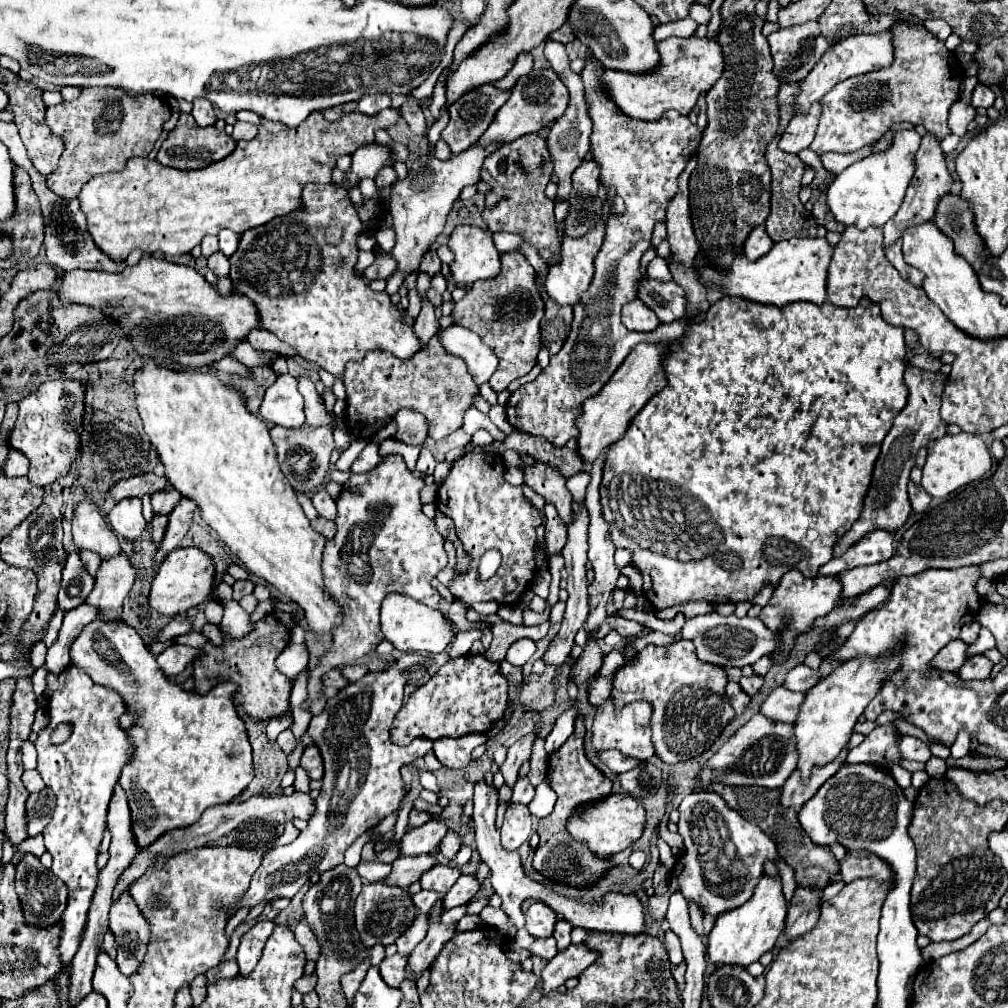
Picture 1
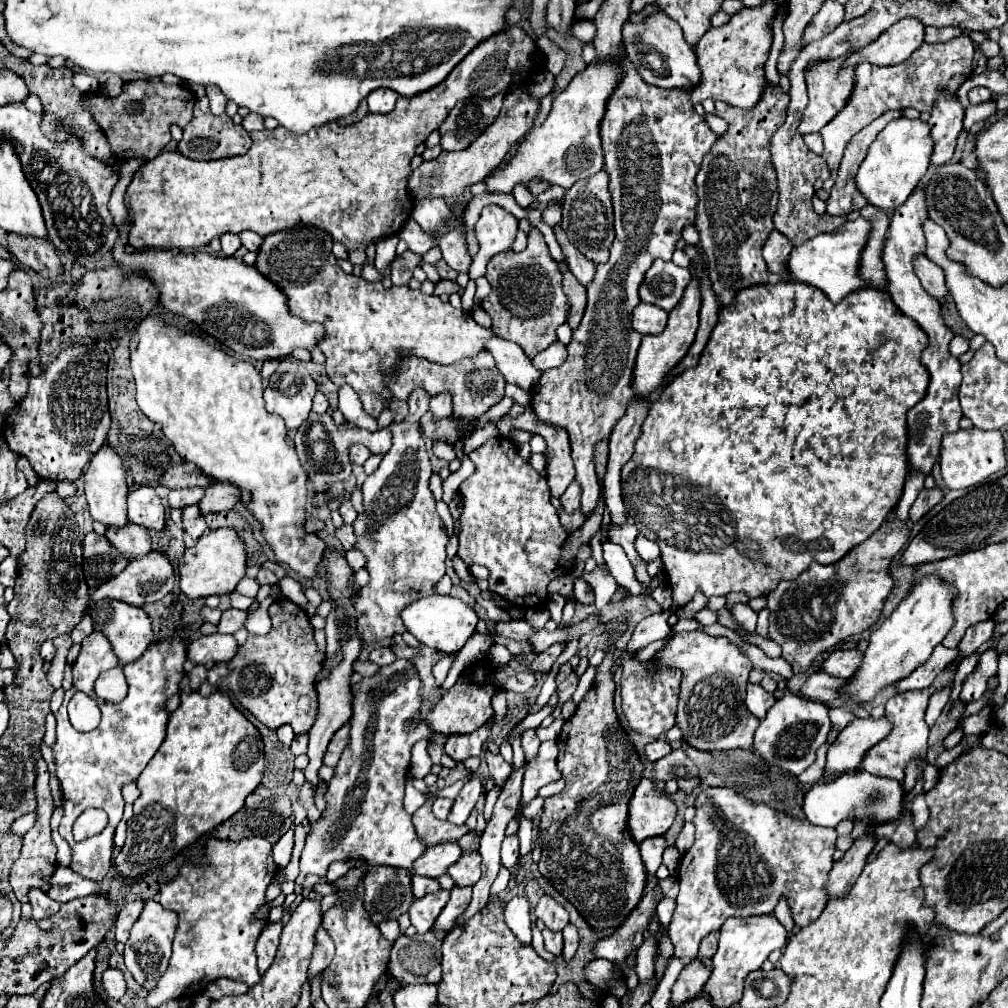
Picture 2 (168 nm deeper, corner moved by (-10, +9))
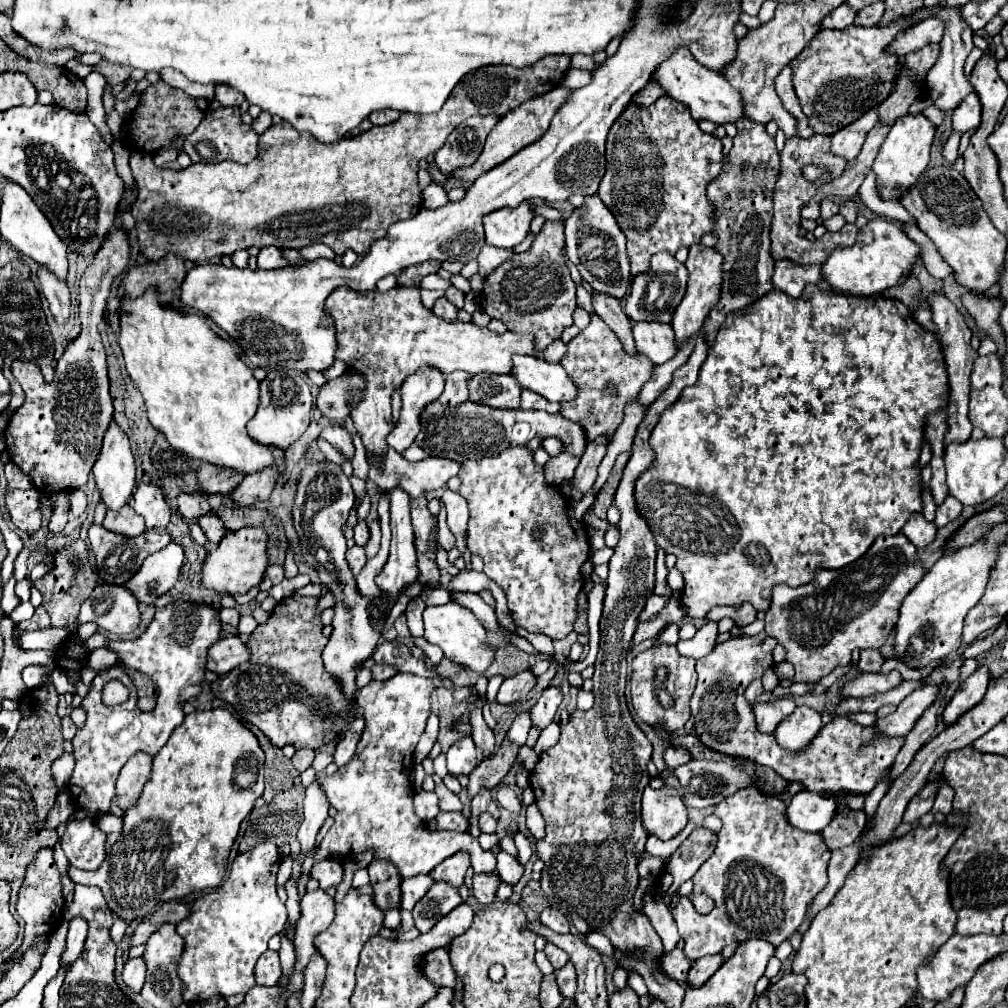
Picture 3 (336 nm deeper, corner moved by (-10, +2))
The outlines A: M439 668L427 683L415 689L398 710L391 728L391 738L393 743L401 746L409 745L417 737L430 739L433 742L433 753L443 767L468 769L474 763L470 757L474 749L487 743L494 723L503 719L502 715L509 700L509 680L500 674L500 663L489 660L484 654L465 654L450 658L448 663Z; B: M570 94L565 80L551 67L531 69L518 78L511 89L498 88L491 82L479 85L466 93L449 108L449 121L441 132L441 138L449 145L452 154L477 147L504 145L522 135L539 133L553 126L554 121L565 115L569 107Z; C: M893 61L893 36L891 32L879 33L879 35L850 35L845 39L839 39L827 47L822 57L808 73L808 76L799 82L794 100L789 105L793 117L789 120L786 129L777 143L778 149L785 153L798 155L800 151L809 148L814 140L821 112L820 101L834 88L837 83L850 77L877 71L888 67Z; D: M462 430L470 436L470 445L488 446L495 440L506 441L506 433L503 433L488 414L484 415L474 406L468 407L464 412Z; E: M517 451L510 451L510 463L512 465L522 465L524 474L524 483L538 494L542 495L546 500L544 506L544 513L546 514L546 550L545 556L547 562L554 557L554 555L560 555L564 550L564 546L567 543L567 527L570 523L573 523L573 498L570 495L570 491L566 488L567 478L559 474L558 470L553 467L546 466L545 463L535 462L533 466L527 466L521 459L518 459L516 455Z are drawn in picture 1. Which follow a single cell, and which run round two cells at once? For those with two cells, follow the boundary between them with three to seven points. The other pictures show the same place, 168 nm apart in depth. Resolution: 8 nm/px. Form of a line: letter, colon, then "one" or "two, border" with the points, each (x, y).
A: two, border (487, 735), (485, 733), (471, 733), (463, 737), (440, 737), (433, 742)
B: two, border (513, 88), (509, 97), (473, 145)
C: two, border (818, 102), (816, 101), (804, 114), (793, 115)
D: two, border (471, 438), (478, 430), (483, 428), (494, 440)
E: two, border (546, 503), (549, 502), (553, 506), (566, 528)

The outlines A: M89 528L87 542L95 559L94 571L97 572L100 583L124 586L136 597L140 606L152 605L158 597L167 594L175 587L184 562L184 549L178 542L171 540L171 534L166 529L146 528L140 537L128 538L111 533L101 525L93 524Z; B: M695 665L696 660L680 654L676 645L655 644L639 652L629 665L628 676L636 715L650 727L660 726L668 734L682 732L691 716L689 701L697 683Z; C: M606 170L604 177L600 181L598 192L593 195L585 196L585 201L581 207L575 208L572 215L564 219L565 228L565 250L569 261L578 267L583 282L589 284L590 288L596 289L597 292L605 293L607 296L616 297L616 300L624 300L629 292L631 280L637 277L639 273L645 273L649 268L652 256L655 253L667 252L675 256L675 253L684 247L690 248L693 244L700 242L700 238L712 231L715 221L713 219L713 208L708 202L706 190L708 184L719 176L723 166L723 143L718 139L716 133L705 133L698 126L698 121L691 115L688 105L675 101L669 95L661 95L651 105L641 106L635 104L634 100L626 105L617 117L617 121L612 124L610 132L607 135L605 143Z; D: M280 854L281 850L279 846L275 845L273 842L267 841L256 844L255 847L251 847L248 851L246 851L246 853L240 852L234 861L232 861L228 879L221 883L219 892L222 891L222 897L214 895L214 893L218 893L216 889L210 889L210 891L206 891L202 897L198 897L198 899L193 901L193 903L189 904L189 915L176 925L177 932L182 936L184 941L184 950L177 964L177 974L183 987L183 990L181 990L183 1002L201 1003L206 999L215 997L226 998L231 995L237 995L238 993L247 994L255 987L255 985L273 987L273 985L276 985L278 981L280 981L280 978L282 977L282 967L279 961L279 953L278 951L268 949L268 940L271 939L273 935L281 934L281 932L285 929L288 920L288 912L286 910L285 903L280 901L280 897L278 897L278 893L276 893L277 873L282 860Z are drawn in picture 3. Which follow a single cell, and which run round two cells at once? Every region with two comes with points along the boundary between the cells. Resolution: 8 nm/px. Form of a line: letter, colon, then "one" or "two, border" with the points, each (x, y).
A: two, border (170, 539), (163, 547), (150, 553), (124, 585)
B: one
C: two, border (597, 193), (623, 232), (631, 278)
D: two, border (268, 949), (255, 962), (254, 979), (257, 984)

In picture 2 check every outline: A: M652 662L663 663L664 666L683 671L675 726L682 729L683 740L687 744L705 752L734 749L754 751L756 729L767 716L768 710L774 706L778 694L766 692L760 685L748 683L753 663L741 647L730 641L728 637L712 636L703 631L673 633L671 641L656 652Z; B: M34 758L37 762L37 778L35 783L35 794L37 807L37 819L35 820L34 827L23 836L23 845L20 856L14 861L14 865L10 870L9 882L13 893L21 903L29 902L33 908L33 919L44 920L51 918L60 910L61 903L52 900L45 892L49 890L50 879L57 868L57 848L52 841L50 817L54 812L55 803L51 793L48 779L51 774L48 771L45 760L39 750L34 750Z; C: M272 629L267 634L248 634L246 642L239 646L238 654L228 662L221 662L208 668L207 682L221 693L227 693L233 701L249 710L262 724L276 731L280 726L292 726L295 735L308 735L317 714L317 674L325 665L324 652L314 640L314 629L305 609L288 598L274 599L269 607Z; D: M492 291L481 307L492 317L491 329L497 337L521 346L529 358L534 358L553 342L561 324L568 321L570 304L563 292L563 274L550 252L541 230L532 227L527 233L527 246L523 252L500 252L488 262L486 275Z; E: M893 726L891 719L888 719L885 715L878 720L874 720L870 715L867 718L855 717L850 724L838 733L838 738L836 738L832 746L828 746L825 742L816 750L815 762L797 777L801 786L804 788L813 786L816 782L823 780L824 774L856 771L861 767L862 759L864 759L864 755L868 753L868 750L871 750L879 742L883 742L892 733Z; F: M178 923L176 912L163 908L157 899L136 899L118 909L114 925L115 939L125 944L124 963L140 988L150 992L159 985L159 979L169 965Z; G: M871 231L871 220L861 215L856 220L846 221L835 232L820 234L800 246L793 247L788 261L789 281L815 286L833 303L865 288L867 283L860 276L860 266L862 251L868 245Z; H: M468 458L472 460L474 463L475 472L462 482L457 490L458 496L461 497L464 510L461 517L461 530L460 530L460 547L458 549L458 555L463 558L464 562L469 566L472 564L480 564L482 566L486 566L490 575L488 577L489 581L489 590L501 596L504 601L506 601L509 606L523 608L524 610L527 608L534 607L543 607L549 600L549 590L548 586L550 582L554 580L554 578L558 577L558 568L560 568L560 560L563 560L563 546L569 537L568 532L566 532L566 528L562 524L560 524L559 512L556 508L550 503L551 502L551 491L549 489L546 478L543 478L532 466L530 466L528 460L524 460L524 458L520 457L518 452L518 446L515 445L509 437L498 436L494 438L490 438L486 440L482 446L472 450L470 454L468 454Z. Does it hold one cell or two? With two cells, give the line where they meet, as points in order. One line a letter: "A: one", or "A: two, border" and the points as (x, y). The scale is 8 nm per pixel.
A: two, border (747, 682), (744, 695), (745, 706), (761, 720)
B: two, border (44, 893), (39, 888), (33, 888), (27, 894), (29, 901)
C: one
D: one
E: two, border (830, 746), (826, 751), (825, 773)
F: two, border (145, 901), (143, 910), (132, 925), (125, 944)
G: one
H: one

